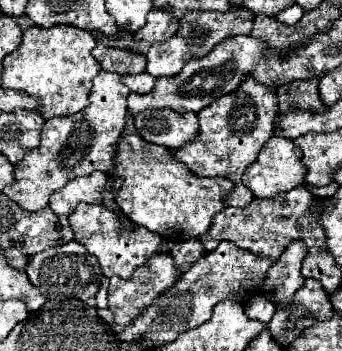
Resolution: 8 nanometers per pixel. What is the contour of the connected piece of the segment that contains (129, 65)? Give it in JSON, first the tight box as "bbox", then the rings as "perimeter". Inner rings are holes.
{"bbox":[91,44,145,74],"perimeter":[[[97,44],[95,50],[91,50],[93,58],[103,66],[107,72],[117,72],[117,74],[141,74],[145,72],[145,56],[129,52],[129,50],[119,50],[119,48],[107,48],[103,44]]]}

